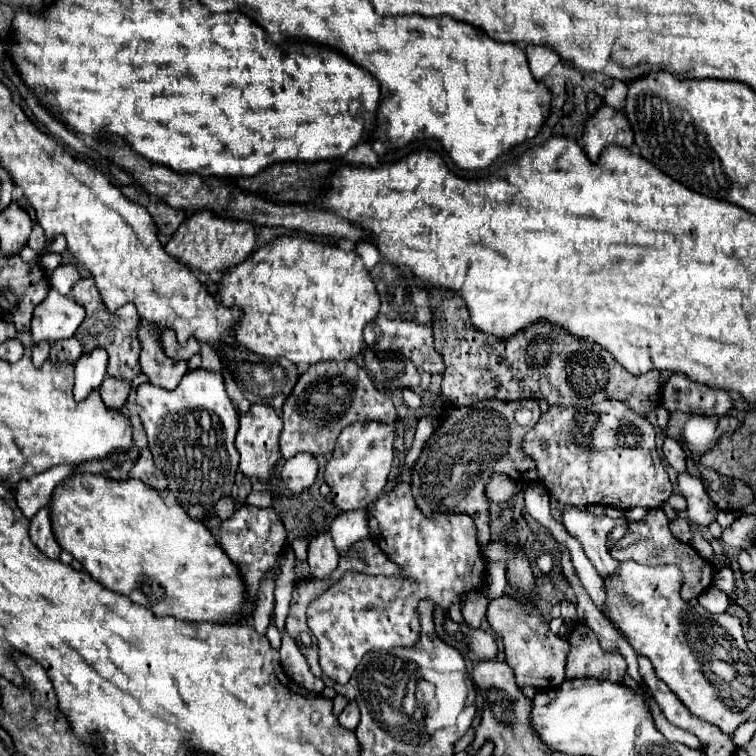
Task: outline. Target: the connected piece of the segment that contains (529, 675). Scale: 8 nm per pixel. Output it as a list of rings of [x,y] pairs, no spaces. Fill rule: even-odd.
[[[510,594],[494,598],[488,604],[486,620],[490,624],[490,630],[502,638],[506,662],[512,666],[516,674],[516,684],[520,688],[534,686],[542,690],[550,686],[560,686],[564,682],[564,662],[568,654],[568,642],[548,630],[548,620],[538,610],[538,604],[534,600]]]

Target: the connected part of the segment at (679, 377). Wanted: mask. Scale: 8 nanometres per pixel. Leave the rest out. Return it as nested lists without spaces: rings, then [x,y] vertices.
[[[674,372],[662,388],[662,406],[670,412],[680,410],[704,416],[726,416],[734,408],[734,400],[728,390],[716,390],[688,380],[686,374]]]

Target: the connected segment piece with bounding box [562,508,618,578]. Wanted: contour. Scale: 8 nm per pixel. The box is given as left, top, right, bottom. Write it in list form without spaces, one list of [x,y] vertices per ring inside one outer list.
[[[570,508],[562,512],[562,524],[566,526],[566,530],[576,536],[582,546],[586,556],[590,558],[590,562],[594,564],[594,568],[598,570],[600,576],[612,576],[618,568],[618,562],[610,558],[608,548],[606,548],[606,536],[610,530],[614,530],[618,526],[618,520],[602,514],[602,516],[590,516],[590,512],[586,510],[578,510],[578,508]]]

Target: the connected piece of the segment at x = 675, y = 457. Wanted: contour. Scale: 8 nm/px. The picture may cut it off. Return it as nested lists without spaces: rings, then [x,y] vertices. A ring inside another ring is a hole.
[[[666,436],[664,438],[664,444],[662,444],[662,452],[664,452],[668,464],[676,472],[684,472],[684,468],[686,468],[686,454],[684,454],[684,450],[682,450],[682,446],[680,446],[678,440]]]

